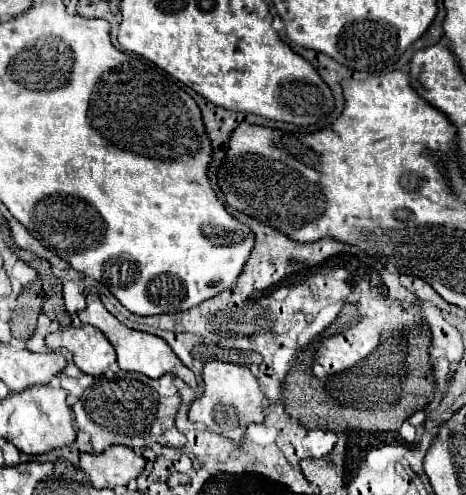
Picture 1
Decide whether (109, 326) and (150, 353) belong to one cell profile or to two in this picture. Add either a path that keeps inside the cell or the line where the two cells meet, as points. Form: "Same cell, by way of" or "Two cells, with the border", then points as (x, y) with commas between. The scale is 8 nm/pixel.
Same cell, by way of (129, 345)

